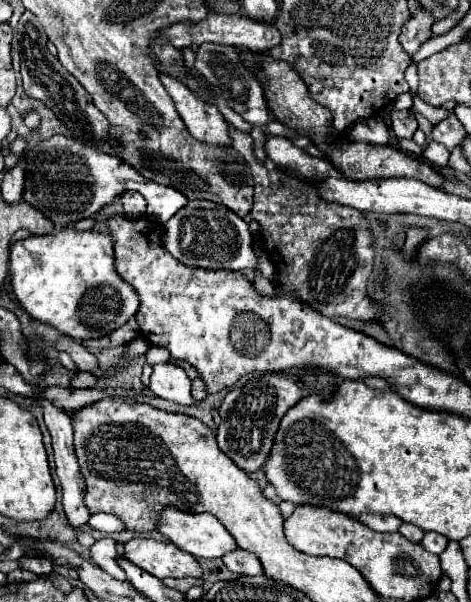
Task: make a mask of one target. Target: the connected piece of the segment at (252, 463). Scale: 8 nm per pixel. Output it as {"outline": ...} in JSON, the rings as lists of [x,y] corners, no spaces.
{"outline":[[[256,374],[246,384],[232,388],[220,404],[222,422],[216,432],[218,448],[246,472],[260,470],[276,434],[284,412],[304,396],[304,384],[296,374]]]}

